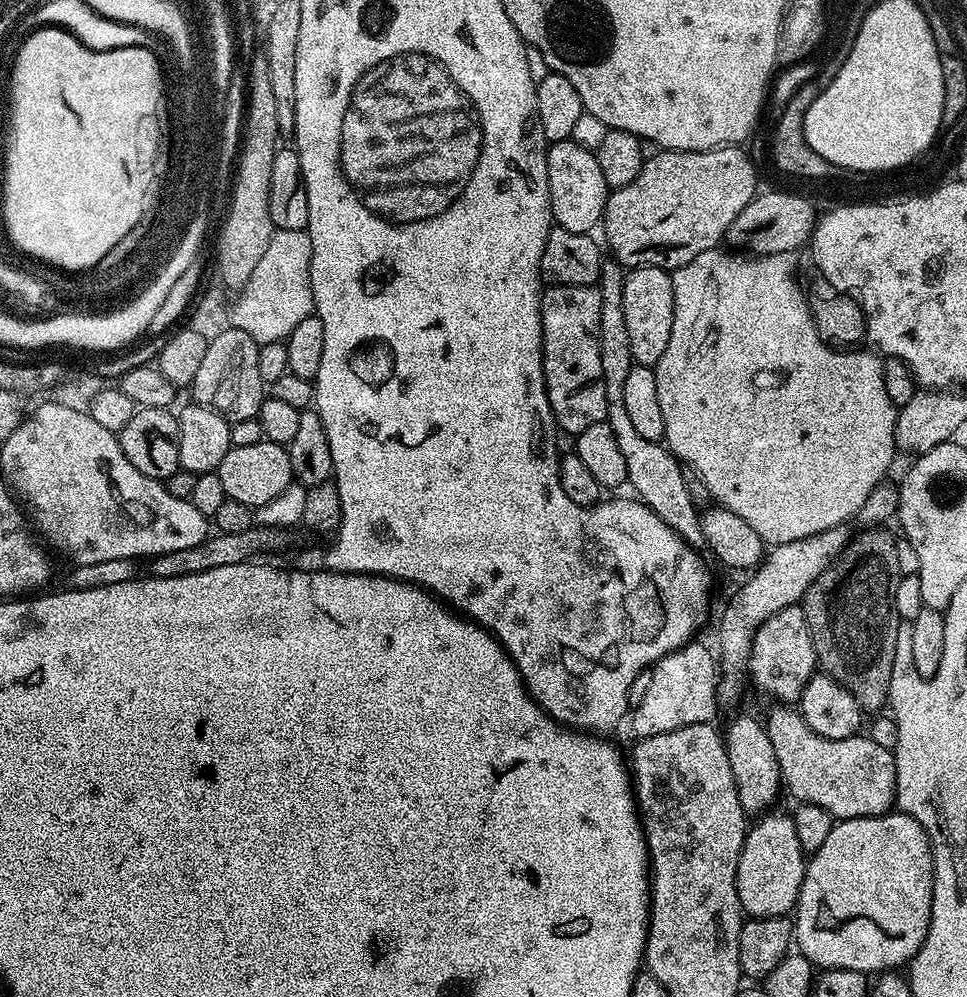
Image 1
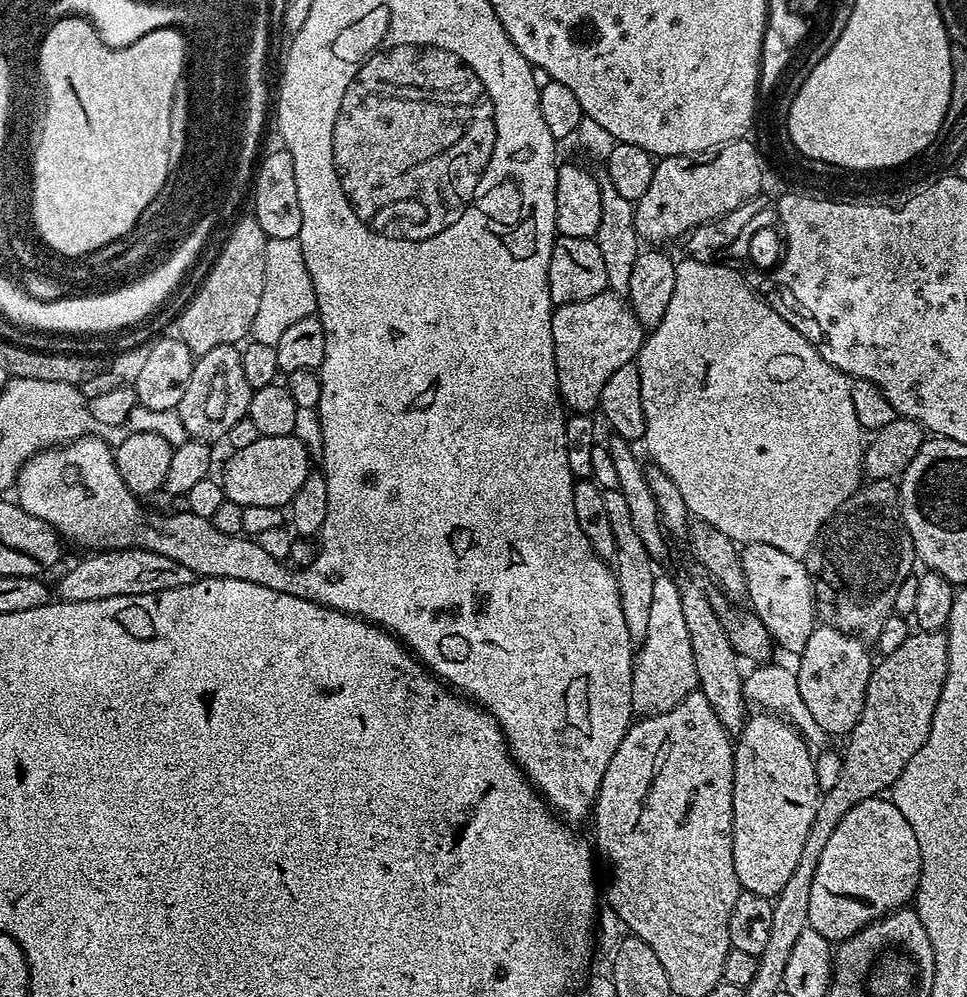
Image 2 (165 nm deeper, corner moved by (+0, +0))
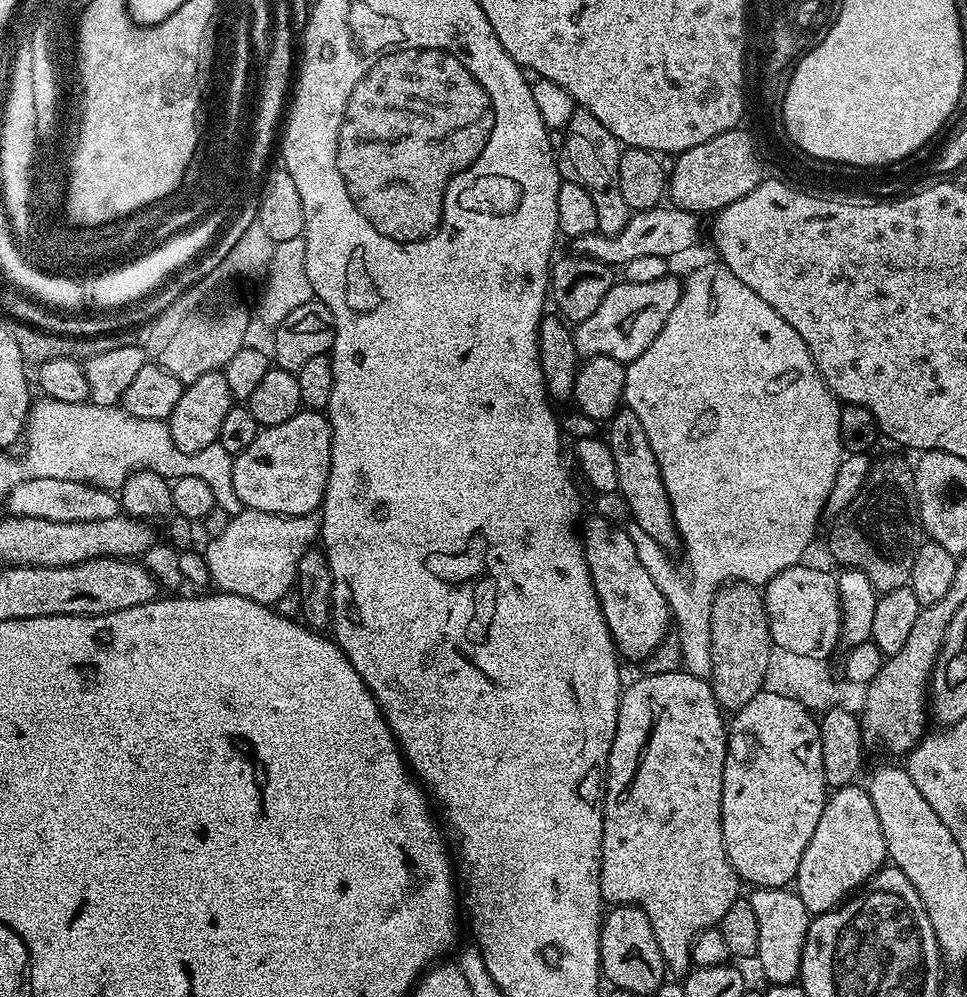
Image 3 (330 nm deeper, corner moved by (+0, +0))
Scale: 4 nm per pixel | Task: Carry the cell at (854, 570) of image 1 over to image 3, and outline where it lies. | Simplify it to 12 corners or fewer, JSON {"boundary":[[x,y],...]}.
{"boundary":[[871,465],[831,521],[828,552],[877,593],[911,581],[915,467]]}

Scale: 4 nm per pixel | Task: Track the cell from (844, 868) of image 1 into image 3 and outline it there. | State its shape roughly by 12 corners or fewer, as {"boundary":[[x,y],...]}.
{"boundary":[[829,795],[798,862],[811,914],[849,899],[888,860],[874,802]]}

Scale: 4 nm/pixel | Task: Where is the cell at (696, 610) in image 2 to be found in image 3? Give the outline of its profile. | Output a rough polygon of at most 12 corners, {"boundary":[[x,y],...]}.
{"boundary":[[638,414],[607,421],[618,496],[653,545],[678,533]]}

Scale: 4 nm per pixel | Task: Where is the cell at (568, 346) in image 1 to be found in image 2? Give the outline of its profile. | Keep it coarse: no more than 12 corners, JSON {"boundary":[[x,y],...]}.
{"boundary":[[606,290],[552,314],[560,398],[591,413],[646,330]]}

